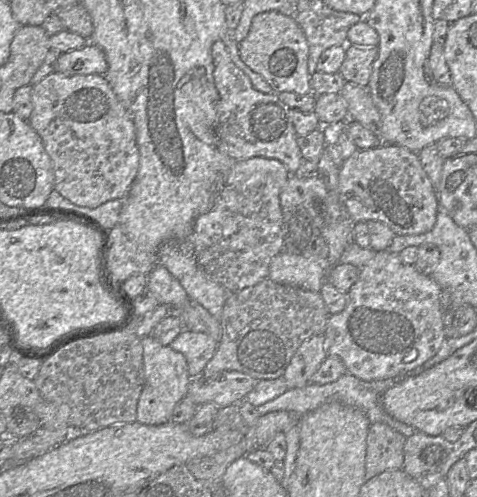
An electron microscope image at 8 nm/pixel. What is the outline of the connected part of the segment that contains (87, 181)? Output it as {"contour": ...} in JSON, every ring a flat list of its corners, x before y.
{"contour":[[52,72,31,88,29,125,43,141,54,170,54,189,71,203,97,208,111,200,123,200,139,168,139,150,131,115,113,92,104,75,65,76]]}

